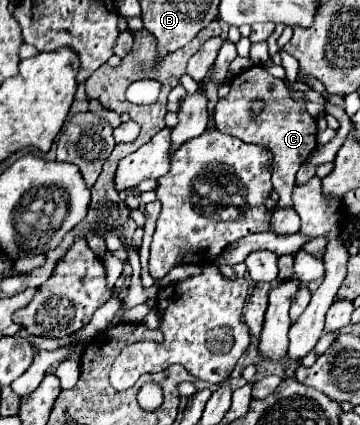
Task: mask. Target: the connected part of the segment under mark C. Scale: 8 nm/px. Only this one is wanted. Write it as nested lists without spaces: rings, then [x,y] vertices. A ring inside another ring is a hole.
[[[254,65],[230,81],[230,95],[220,99],[216,105],[216,129],[232,135],[244,143],[264,145],[274,155],[274,171],[272,171],[272,185],[280,195],[278,207],[292,205],[292,189],[296,183],[296,171],[308,159],[308,155],[316,149],[316,121],[304,111],[300,113],[300,103],[290,97],[290,91],[282,83],[282,79],[272,77],[262,65]],[[262,99],[266,103],[264,111],[258,115],[256,121],[250,119],[250,101]]]

